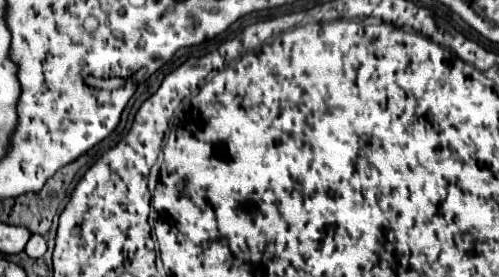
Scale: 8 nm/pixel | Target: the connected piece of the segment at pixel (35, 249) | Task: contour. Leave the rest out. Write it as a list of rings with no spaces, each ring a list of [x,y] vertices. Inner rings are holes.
[[[32,234],[28,244],[26,244],[26,248],[24,248],[24,252],[30,258],[42,258],[44,252],[46,252],[46,240],[42,236],[38,236],[38,234]]]

